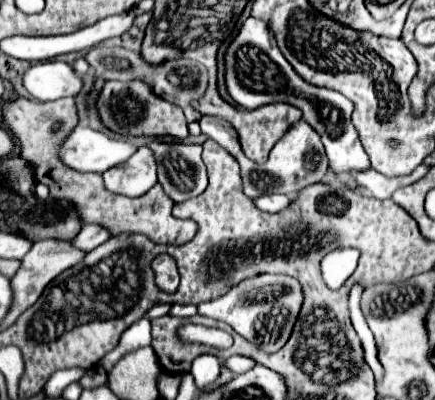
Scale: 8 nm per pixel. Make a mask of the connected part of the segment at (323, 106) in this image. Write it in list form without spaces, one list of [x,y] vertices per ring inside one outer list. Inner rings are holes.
[[[249,17],[239,29],[237,37],[225,51],[225,81],[231,99],[245,109],[257,109],[269,103],[289,103],[303,111],[303,119],[319,133],[327,157],[331,161],[329,171],[357,171],[369,167],[369,157],[359,141],[359,133],[353,127],[353,101],[349,101],[343,93],[327,87],[309,85],[301,75],[295,73],[291,63],[283,57],[281,49],[275,43],[273,33],[265,21]]]

